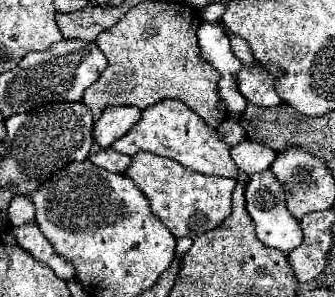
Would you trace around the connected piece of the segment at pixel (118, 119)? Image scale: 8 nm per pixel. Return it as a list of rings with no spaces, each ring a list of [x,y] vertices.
[[[109,107],[95,123],[93,139],[99,143],[99,147],[111,147],[111,143],[123,137],[139,117],[141,109],[137,107]]]

